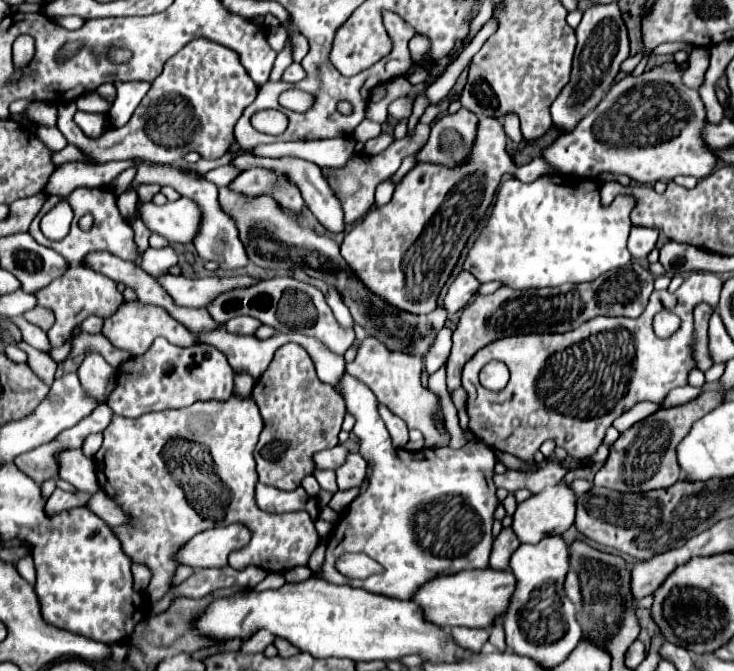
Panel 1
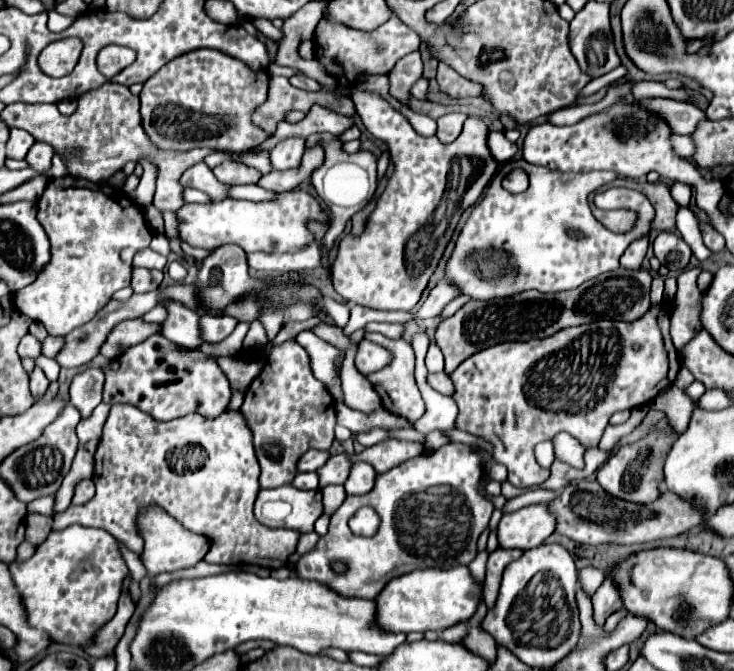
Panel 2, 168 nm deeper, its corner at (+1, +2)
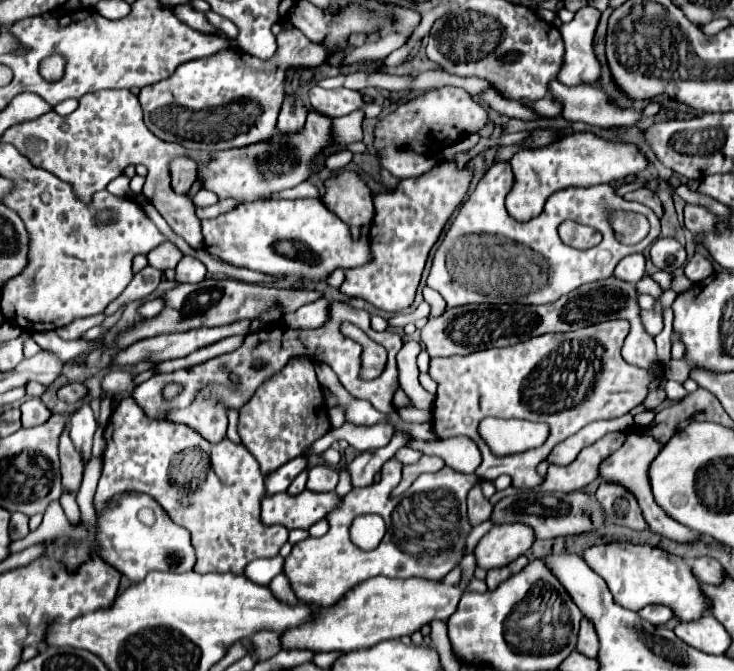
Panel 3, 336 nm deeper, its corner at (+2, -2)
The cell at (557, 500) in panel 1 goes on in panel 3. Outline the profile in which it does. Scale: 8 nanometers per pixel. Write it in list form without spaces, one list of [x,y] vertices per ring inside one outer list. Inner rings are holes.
[[[525,523],[495,525],[475,547],[477,565],[485,569],[503,567],[531,549],[533,543],[535,531]]]

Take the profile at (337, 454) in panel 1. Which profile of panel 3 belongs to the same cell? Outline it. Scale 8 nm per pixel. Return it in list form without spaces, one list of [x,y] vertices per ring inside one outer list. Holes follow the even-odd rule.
[[[297,457],[297,459],[291,459],[289,463],[285,463],[285,467],[279,467],[277,471],[273,471],[273,475],[269,475],[265,479],[265,487],[267,487],[267,493],[281,493],[281,491],[287,491],[287,487],[291,485],[291,481],[301,473],[305,471],[309,465],[307,457]]]

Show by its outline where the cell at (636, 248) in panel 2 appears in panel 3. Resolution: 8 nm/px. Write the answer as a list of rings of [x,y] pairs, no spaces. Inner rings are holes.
[[[643,253],[627,255],[615,267],[615,277],[625,279],[629,283],[637,283],[643,275],[645,275],[645,257],[643,257]]]

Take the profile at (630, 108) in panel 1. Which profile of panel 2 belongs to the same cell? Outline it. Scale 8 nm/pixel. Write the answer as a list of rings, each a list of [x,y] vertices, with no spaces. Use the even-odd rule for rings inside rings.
[[[614,103],[608,113],[588,115],[582,121],[568,127],[556,127],[550,123],[530,127],[522,145],[522,159],[526,159],[532,165],[542,165],[558,171],[614,171],[618,177],[628,177],[628,179],[638,179],[650,171],[656,171],[662,179],[682,181],[694,187],[702,179],[700,171],[690,159],[682,159],[672,151],[672,145],[668,141],[670,135],[672,131],[668,129],[668,125],[658,117],[650,115],[646,109],[634,103]]]

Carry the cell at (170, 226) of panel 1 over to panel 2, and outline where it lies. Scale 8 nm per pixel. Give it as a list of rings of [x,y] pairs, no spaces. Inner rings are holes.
[[[302,189],[286,191],[276,195],[272,201],[232,201],[224,199],[220,203],[186,203],[178,211],[180,239],[192,247],[218,249],[226,243],[242,247],[246,253],[288,253],[298,251],[314,241],[314,233],[308,229],[310,221],[330,223],[332,215],[324,211],[310,193]]]

